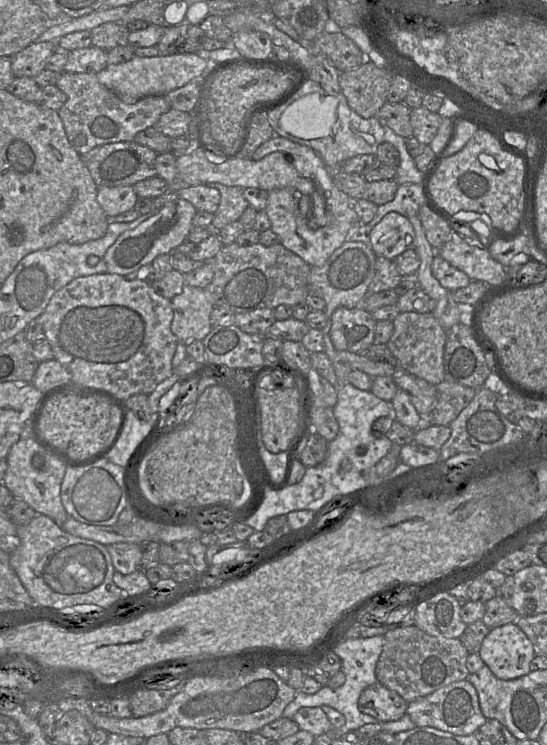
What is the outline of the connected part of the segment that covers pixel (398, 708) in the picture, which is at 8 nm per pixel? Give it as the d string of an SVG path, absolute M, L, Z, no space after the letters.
M379 681L364 689L358 700L358 708L379 722L399 720L406 714L408 703L396 692Z

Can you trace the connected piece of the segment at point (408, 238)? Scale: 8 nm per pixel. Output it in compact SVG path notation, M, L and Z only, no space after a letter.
M397 212L387 213L370 232L371 249L376 256L394 259L414 248L415 232L407 217Z

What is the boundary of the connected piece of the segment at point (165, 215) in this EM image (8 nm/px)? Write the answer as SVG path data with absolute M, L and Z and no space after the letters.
M178 198L161 207L153 216L132 230L123 232L107 249L104 261L107 273L126 276L140 267L151 264L161 254L171 254L182 244L192 230L196 208L187 200Z

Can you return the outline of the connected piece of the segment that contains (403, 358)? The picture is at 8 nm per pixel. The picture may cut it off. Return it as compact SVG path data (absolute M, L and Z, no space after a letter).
M400 312L393 320L394 331L387 346L406 372L437 385L445 380L444 348L447 331L433 313Z

